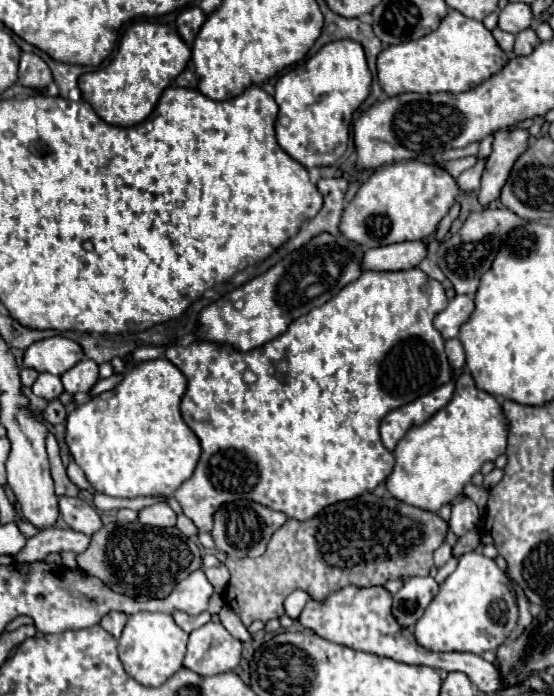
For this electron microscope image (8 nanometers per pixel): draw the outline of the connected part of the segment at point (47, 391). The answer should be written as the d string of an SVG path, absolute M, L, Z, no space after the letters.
M42 372L36 378L36 382L32 384L32 392L44 400L54 400L62 390L64 390L64 386L60 382L60 376L54 376L48 372Z

